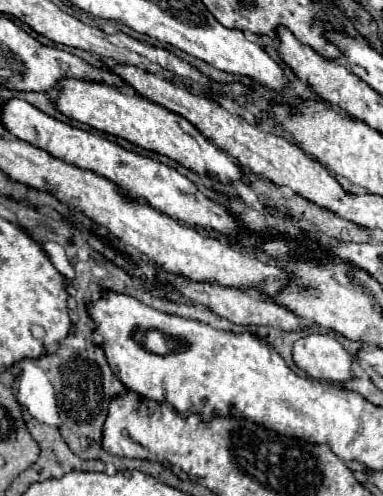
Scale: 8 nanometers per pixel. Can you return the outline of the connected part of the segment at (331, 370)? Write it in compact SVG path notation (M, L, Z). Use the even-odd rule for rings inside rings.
M311 333L301 337L293 347L293 359L313 379L345 383L353 377L353 357L331 335Z

